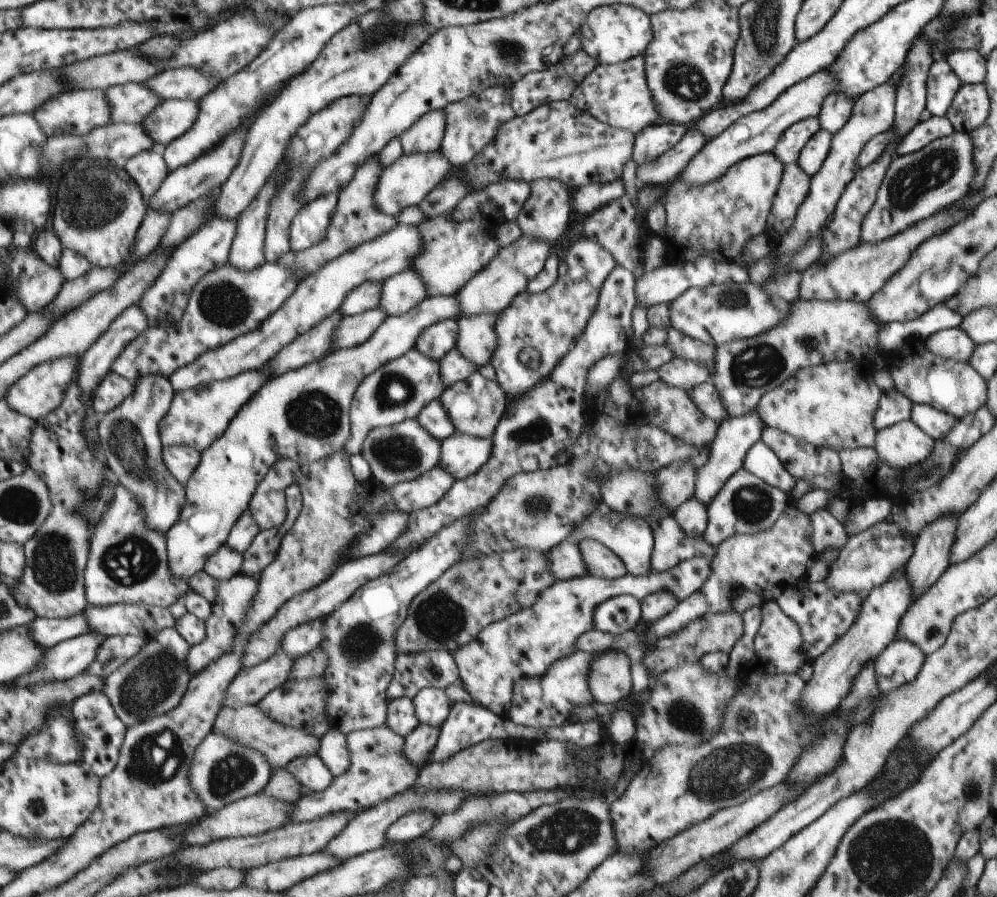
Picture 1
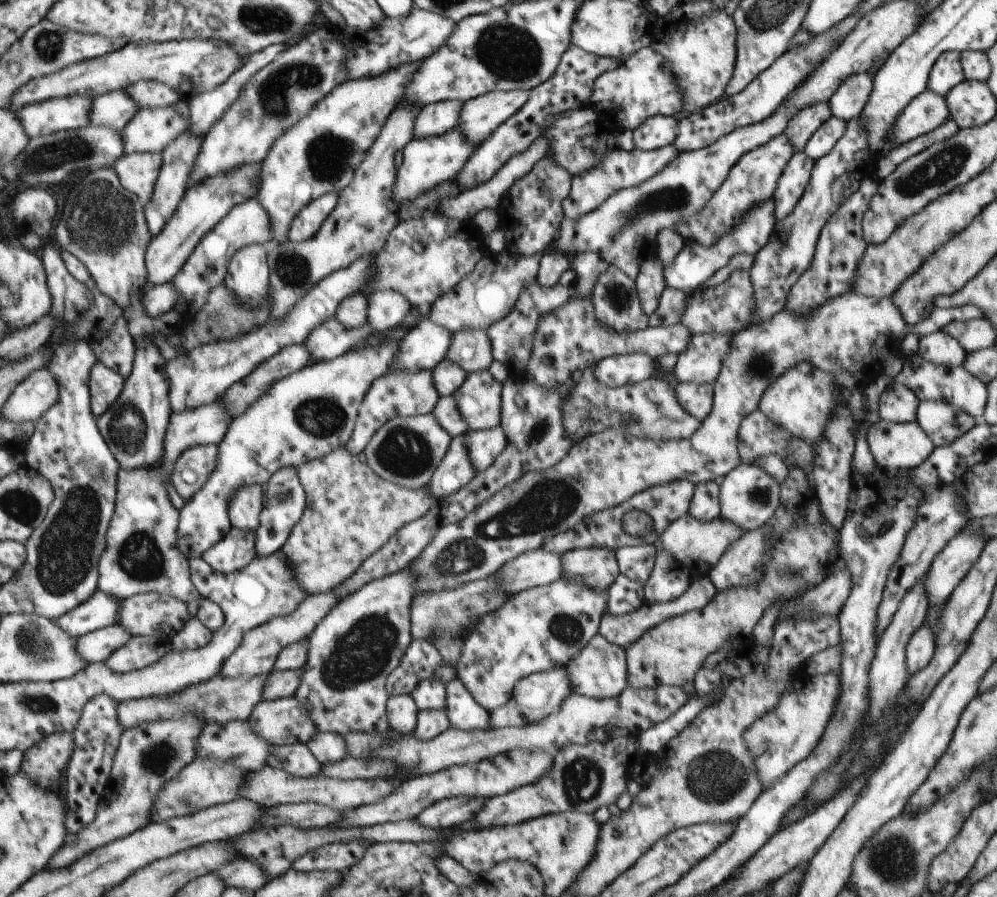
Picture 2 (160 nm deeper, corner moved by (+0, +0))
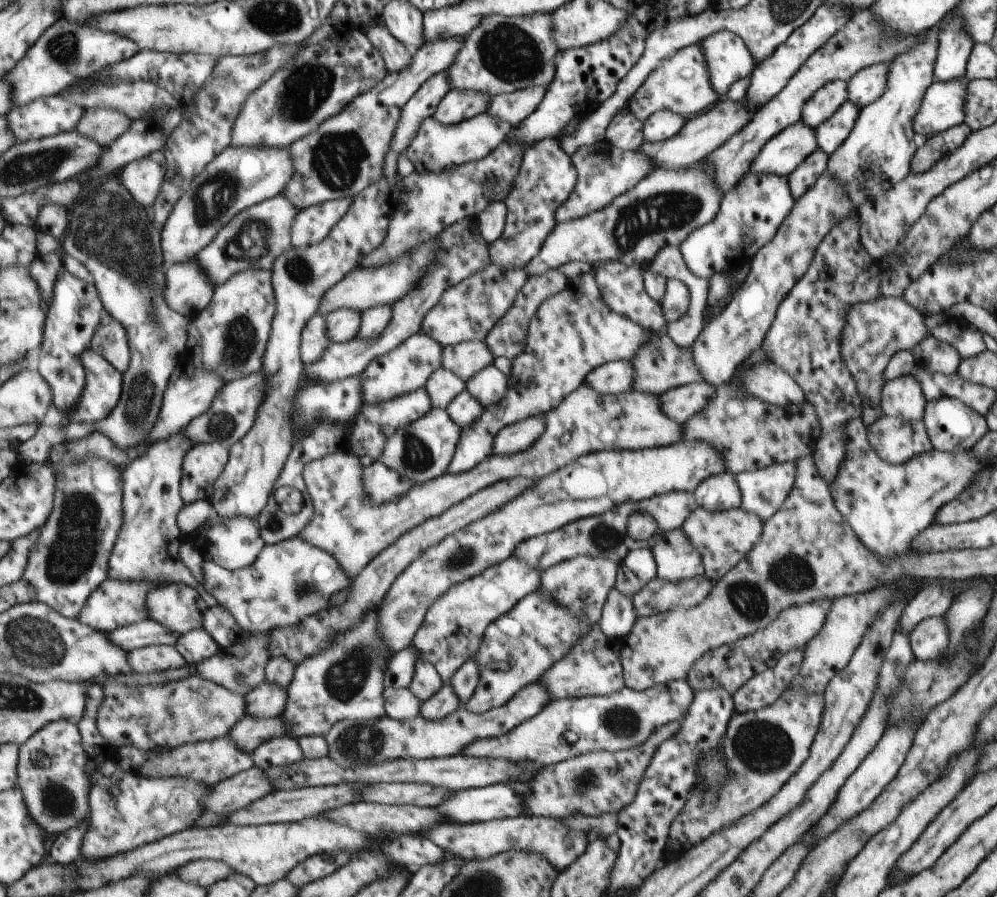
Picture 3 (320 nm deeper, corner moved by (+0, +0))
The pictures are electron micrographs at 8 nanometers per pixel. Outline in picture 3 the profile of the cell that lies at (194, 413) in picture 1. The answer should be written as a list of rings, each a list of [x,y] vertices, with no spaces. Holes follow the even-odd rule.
[[[185,428],[181,432],[175,432],[171,438],[168,440],[161,440],[161,442],[155,442],[148,452],[145,452],[143,456],[135,458],[133,464],[131,464],[123,474],[124,476],[124,514],[125,520],[123,520],[124,528],[121,528],[120,539],[117,540],[116,547],[113,548],[112,556],[110,557],[110,572],[109,577],[114,580],[121,580],[125,582],[149,582],[149,584],[161,584],[161,585],[170,585],[170,584],[187,584],[191,588],[198,588],[201,584],[195,580],[195,576],[191,574],[191,570],[181,562],[179,558],[179,548],[184,542],[185,535],[181,531],[180,525],[178,524],[178,517],[180,513],[184,511],[185,502],[184,498],[181,495],[180,485],[182,477],[184,476],[184,460],[185,456],[188,455],[189,450],[193,448],[193,445],[196,443],[185,434]]]

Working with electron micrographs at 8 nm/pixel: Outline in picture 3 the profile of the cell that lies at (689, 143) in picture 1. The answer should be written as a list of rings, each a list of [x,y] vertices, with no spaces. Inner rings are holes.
[[[605,140],[581,146],[570,155],[576,173],[576,184],[570,196],[555,210],[555,221],[567,221],[604,208],[623,192],[627,192],[653,170],[651,160],[639,150],[620,151]]]

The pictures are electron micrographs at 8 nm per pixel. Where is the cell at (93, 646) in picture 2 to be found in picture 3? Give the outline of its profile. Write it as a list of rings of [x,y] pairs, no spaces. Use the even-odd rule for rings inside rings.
[[[149,619],[107,632],[107,636],[127,653],[154,645],[176,646],[177,640],[181,639],[180,634],[169,632],[163,624]]]

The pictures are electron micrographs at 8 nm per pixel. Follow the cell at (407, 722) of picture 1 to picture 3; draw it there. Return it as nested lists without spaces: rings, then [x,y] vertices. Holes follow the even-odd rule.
[[[386,688],[385,709],[389,717],[401,722],[420,716],[422,703],[410,689]]]

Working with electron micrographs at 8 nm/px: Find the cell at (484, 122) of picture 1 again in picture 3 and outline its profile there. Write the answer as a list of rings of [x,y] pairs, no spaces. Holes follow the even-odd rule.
[[[531,86],[531,88],[523,88],[511,93],[502,93],[490,97],[485,114],[493,116],[495,120],[507,122],[513,127],[537,109],[543,94],[545,94],[545,87]]]

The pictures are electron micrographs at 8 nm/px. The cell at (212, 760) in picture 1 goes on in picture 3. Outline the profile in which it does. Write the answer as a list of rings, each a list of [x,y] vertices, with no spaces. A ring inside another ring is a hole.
[[[107,760],[101,764],[95,774],[95,784],[92,784],[91,795],[91,826],[83,842],[84,858],[107,858],[137,851],[139,846],[156,843],[169,834],[193,829],[193,824],[205,812],[205,796],[209,796],[212,787],[201,784],[191,778],[181,776],[172,778],[138,777],[125,773],[118,768],[115,760]]]

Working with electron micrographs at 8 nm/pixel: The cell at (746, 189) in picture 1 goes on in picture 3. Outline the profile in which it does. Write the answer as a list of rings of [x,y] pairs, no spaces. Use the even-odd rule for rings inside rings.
[[[798,121],[783,128],[761,146],[747,172],[753,172],[755,176],[770,174],[787,177],[816,149],[813,129]]]

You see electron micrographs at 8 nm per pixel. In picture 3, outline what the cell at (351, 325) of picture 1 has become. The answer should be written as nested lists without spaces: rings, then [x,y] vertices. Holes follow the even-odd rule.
[[[318,313],[309,320],[308,327],[302,333],[300,354],[305,365],[315,364],[332,345],[329,338],[327,316]]]

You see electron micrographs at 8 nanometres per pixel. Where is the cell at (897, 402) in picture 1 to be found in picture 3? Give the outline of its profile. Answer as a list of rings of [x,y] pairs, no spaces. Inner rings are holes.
[[[912,374],[884,382],[880,393],[882,415],[899,420],[922,421],[925,398]]]

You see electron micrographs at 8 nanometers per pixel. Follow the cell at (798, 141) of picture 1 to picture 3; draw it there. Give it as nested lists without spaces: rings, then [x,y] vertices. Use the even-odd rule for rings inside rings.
[[[833,80],[825,86],[821,86],[802,105],[801,115],[799,116],[801,124],[815,129],[821,122],[832,116],[837,108],[840,108],[846,101],[845,81]]]

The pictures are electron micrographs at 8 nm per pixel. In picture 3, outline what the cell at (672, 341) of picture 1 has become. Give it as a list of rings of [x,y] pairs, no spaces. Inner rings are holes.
[[[592,272],[565,281],[564,285],[561,291],[546,299],[537,308],[528,323],[524,348],[511,360],[511,372],[506,378],[507,387],[503,399],[484,409],[483,414],[470,427],[460,428],[455,452],[445,473],[461,474],[471,471],[491,454],[493,436],[496,436],[503,426],[549,412],[549,408],[555,408],[561,400],[565,399],[565,396],[569,395],[569,392],[576,390],[591,370],[610,361],[630,361],[635,356],[635,352],[655,336],[655,333],[645,331],[641,326],[630,322],[629,318],[608,310],[598,294],[599,290]]]

